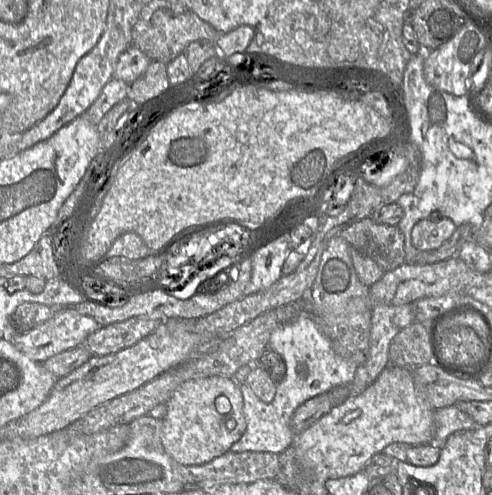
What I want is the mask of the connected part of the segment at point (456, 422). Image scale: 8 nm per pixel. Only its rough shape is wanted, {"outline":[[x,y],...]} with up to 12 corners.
{"outline":[[452,405],[434,412],[435,437],[442,445],[451,435],[476,427]]}

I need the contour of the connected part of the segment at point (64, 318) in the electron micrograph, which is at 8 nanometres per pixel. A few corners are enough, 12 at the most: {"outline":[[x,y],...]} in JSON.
{"outline":[[60,309],[13,345],[37,363],[81,346],[100,325]]}

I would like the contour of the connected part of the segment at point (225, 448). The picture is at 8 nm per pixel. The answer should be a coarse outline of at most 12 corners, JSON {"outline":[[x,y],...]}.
{"outline":[[233,378],[181,384],[161,441],[184,466],[230,451],[247,428]]}

